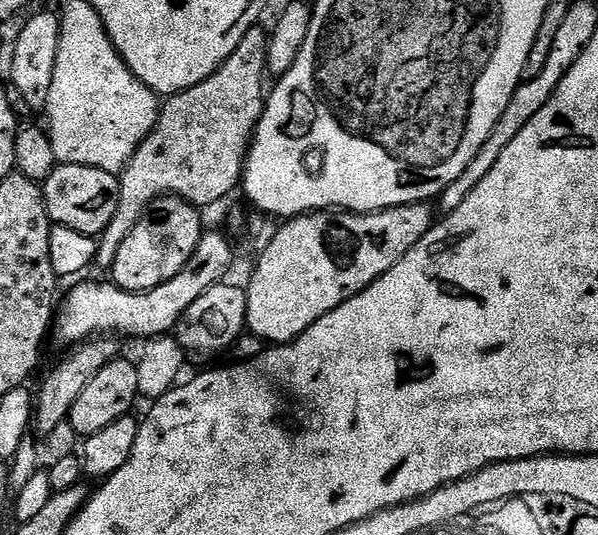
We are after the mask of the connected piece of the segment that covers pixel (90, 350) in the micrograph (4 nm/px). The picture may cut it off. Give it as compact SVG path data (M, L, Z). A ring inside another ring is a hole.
M98 335L74 344L70 348L73 350L46 375L41 390L36 390L35 393L35 408L31 429L34 434L38 433L38 438L49 437L51 431L55 431L55 427L59 427L59 423L67 421L71 407L75 403L75 399L79 399L83 387L87 387L87 383L91 383L91 379L95 379L95 375L104 365L118 360L117 341L118 338L113 335Z

